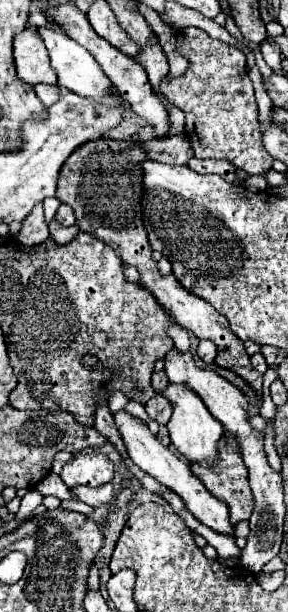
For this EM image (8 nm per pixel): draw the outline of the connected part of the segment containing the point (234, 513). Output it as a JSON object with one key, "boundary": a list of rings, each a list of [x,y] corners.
{"boundary":[[[227,433],[223,435],[223,441],[219,441],[219,465],[215,465],[215,469],[203,469],[201,465],[191,465],[191,471],[203,481],[203,485],[207,487],[207,491],[213,497],[227,503],[229,521],[233,527],[239,521],[245,521],[251,517],[253,495],[249,489],[249,481],[247,481],[247,467],[243,465],[243,459],[239,457],[239,445],[235,445],[235,441],[231,441],[231,437],[227,437]]]}

